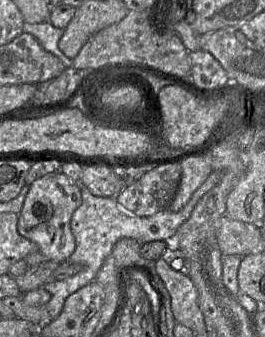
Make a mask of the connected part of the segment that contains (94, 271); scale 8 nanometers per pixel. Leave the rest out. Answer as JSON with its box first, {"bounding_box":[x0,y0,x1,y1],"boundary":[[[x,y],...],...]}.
{"bounding_box":[42,170,221,320],"boundary":[[[212,170],[212,172],[209,174],[208,178],[205,180],[205,182],[192,194],[190,200],[187,202],[187,204],[180,210],[180,211],[177,211],[177,212],[172,212],[172,211],[169,211],[168,209],[166,210],[162,210],[152,216],[148,216],[148,217],[141,217],[141,216],[138,216],[136,214],[134,214],[133,212],[127,210],[126,208],[124,208],[121,204],[119,204],[116,200],[116,197],[99,197],[99,196],[95,196],[93,195],[89,189],[81,182],[81,177],[80,177],[80,182],[75,182],[79,185],[80,187],[80,190],[81,190],[81,195],[82,195],[82,203],[81,205],[75,210],[75,212],[73,213],[72,215],[72,218],[71,218],[71,222],[70,222],[70,226],[71,226],[71,231],[75,237],[75,241],[76,241],[76,247],[75,247],[75,251],[73,252],[73,254],[69,257],[68,261],[71,262],[71,263],[79,263],[83,266],[82,270],[79,271],[77,274],[71,276],[71,277],[68,277],[66,279],[63,279],[63,280],[57,280],[57,281],[52,281],[50,283],[47,283],[45,285],[43,285],[42,287],[44,287],[44,289],[46,289],[50,294],[51,294],[51,298],[49,300],[49,302],[45,305],[46,306],[46,309],[49,313],[49,317],[51,320],[54,320],[56,317],[58,317],[58,315],[61,313],[63,307],[64,307],[64,303],[66,301],[66,299],[71,295],[73,294],[74,292],[76,292],[77,290],[79,290],[80,288],[86,286],[87,284],[91,283],[92,281],[96,280],[96,276],[100,270],[100,268],[102,267],[103,263],[105,262],[105,260],[107,259],[107,257],[111,254],[112,250],[113,250],[113,247],[114,245],[122,238],[132,238],[132,239],[135,239],[136,241],[138,241],[139,243],[141,244],[145,244],[145,243],[148,243],[148,242],[152,242],[152,241],[164,241],[166,243],[168,243],[169,245],[173,245],[175,244],[175,237],[176,237],[176,234],[177,234],[177,230],[179,229],[179,227],[189,219],[189,217],[191,216],[191,213],[193,211],[193,209],[195,208],[195,206],[197,205],[198,201],[208,192],[210,191],[212,188],[214,188],[220,181],[221,179],[221,173],[219,171],[215,171],[215,170]]]}

